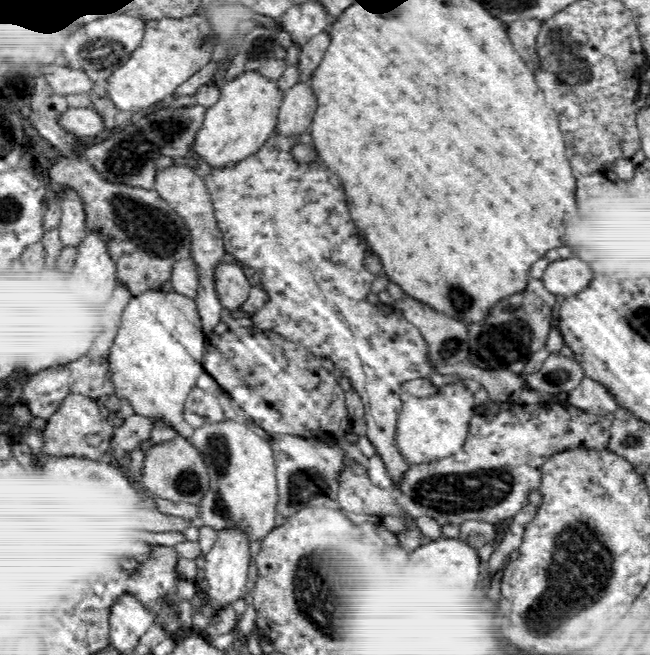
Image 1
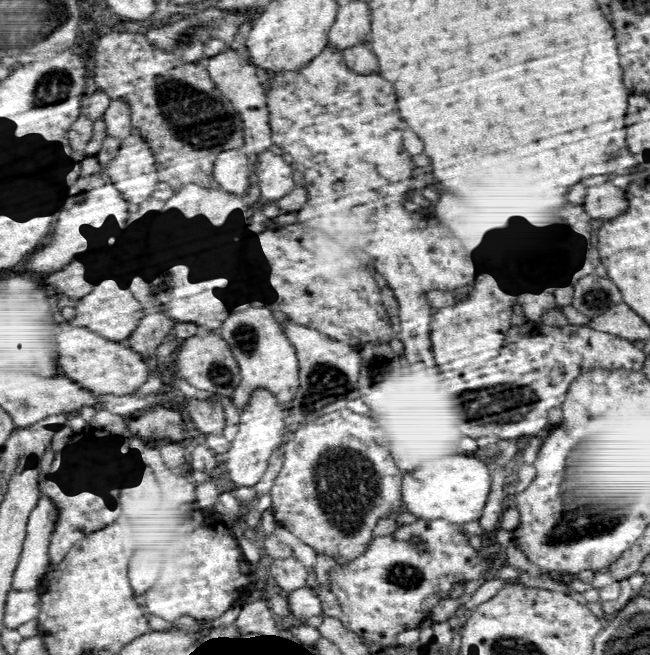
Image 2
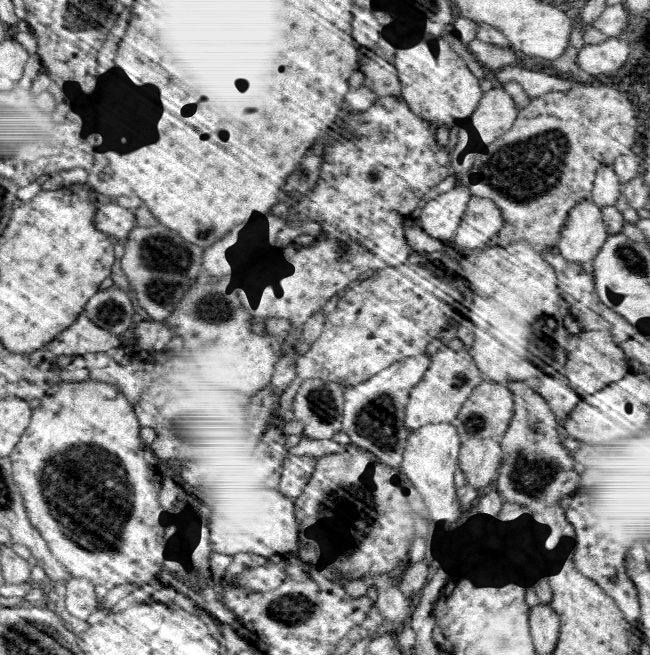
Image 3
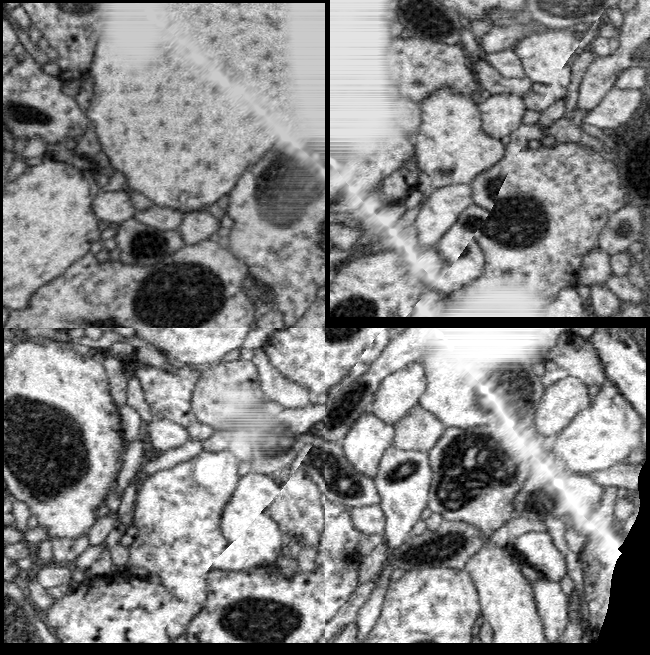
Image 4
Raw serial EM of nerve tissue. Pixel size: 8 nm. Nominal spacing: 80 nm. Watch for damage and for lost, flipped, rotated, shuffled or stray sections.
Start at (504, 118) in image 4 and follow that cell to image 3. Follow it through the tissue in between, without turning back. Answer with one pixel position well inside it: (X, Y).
(495, 114)

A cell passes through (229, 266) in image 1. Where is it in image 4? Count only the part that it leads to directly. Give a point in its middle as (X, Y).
(437, 213)

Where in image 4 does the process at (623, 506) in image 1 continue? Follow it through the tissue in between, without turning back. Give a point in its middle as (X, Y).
(53, 433)

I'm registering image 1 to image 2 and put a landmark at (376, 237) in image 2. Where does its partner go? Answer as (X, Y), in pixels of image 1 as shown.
(329, 329)

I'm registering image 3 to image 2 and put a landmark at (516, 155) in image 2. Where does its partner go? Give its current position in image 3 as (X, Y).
(193, 185)

